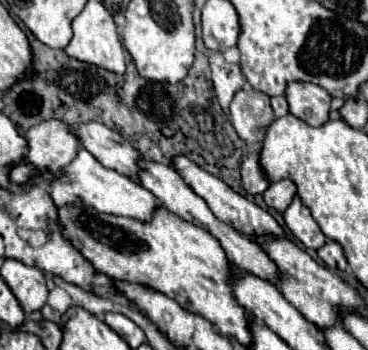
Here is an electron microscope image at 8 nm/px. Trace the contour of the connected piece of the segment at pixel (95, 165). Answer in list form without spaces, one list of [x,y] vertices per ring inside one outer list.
[[[85,148],[79,150],[77,158],[65,170],[61,170],[59,178],[53,180],[49,186],[51,186],[51,198],[59,208],[61,206],[91,206],[97,212],[105,212],[113,216],[127,216],[127,218],[135,218],[141,222],[149,222],[155,210],[159,208],[157,198],[151,192],[147,192],[147,188],[143,188],[135,180],[115,170],[105,168]]]

